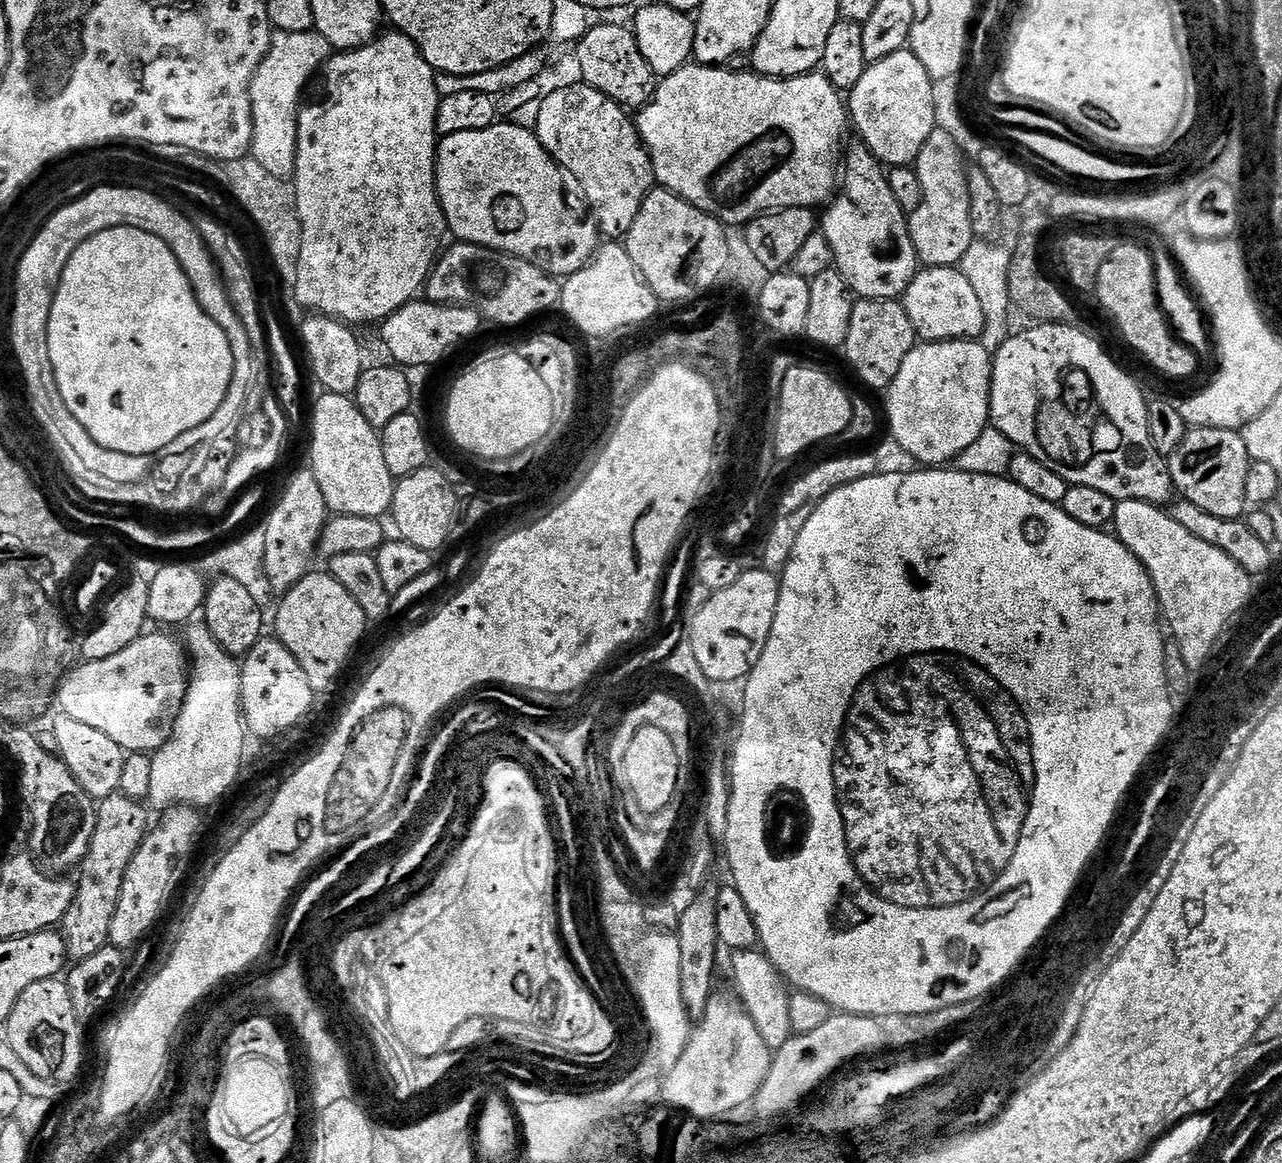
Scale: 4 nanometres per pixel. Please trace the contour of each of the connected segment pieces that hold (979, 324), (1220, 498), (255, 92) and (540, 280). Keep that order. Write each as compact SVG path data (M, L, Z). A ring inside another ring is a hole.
M924 268L917 271L914 282L904 292L902 303L917 337L930 340L970 340L979 337L984 330L982 305L974 294L964 273L955 268Z
M1189 427L1186 438L1174 454L1167 457L1168 473L1172 475L1172 487L1183 499L1189 500L1198 510L1206 510L1214 518L1241 519L1249 507L1246 502L1246 470L1249 466L1246 442L1242 442L1239 431Z
M315 30L302 34L276 32L268 46L268 56L258 66L252 85L250 86L250 102L252 103L252 135L251 155L270 174L291 177L296 171L296 139L298 138L298 122L302 104L300 95L304 87L312 80L312 75L319 73L328 63L328 57L334 49L322 34Z
M456 242L453 245L448 253L445 251L437 259L432 273L428 275L426 296L433 303L457 304L474 308L485 321L493 320L496 324L524 324L531 316L536 316L547 308L555 309L559 305L561 285L557 277L549 276L529 260L523 260L493 248L483 248L477 244Z

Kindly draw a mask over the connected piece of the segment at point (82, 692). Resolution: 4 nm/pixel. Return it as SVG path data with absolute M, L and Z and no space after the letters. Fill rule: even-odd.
M156 630L160 632L148 632L145 636L140 636L137 640L134 638L128 640L126 650L118 650L118 654L114 654L110 658L102 658L101 660L89 660L81 663L79 666L73 667L71 671L65 675L59 689L58 689L58 708L65 716L75 718L77 722L83 722L85 726L94 726L94 730L102 730L102 734L106 734L106 738L111 738L113 742L118 742L118 746L124 749L125 753L131 754L134 752L143 752L145 754L153 754L159 751L161 747L170 739L172 728L175 726L176 719L179 712L182 710L185 696L187 696L190 662L186 657L186 648L179 640L176 641L174 637L167 636L167 631Z

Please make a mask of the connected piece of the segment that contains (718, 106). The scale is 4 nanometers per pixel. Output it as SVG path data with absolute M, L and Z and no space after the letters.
M695 62L683 64L677 72L663 77L657 83L656 92L650 98L650 102L635 113L634 123L638 140L643 147L647 148L648 156L652 160L652 174L655 183L676 196L680 196L686 202L690 202L698 210L709 212L725 226L731 226L731 224L746 226L756 216L763 216L764 213L774 212L778 208L815 209L816 204L827 205L838 188L838 165L841 163L842 149L845 147L844 135L850 132L848 105L841 89L835 88L820 70L809 72L807 76L777 78L762 76L755 70L731 72L730 69L731 67L728 66L714 64Z

